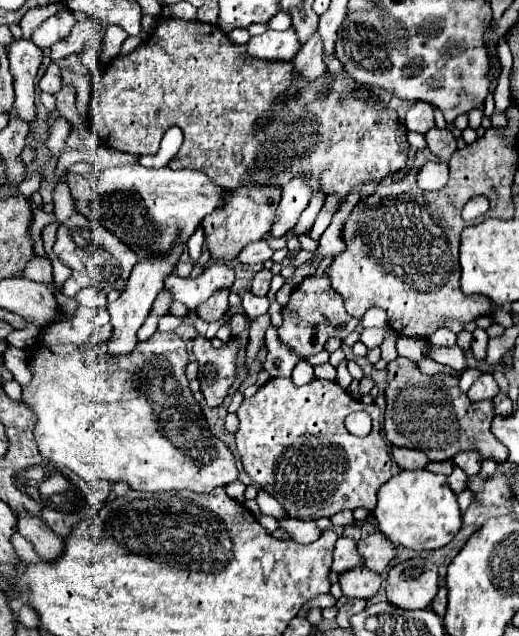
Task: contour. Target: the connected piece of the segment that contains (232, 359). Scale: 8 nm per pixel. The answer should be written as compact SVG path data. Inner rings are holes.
M196 338L194 342L194 356L198 362L198 380L200 380L200 392L206 398L206 404L210 408L216 408L224 402L228 396L230 386L236 380L236 356L238 356L238 342L230 340L230 344L224 344L222 348L212 348L210 340Z

